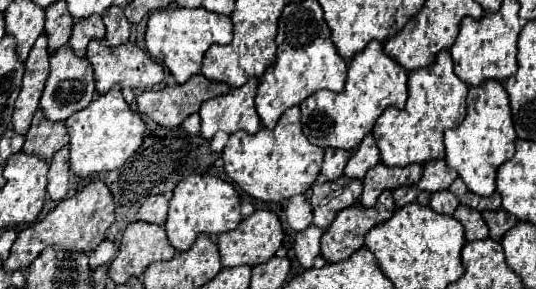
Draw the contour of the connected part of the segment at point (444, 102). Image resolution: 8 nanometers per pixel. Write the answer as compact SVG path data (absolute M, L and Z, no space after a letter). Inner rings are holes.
M440 51L436 55L434 65L410 73L406 107L404 109L388 107L372 129L372 135L380 149L382 163L390 167L406 167L410 163L424 165L432 159L442 159L444 129L454 129L464 121L466 95L468 95L468 85L456 77L454 63L448 51Z

